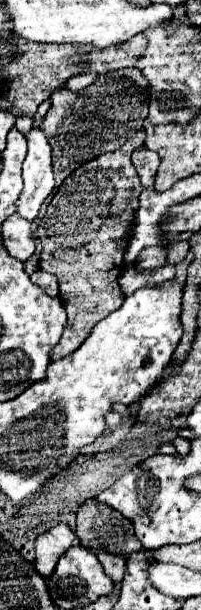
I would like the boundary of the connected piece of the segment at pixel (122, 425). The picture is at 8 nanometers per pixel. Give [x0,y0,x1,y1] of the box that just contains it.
[80,410,135,455]

